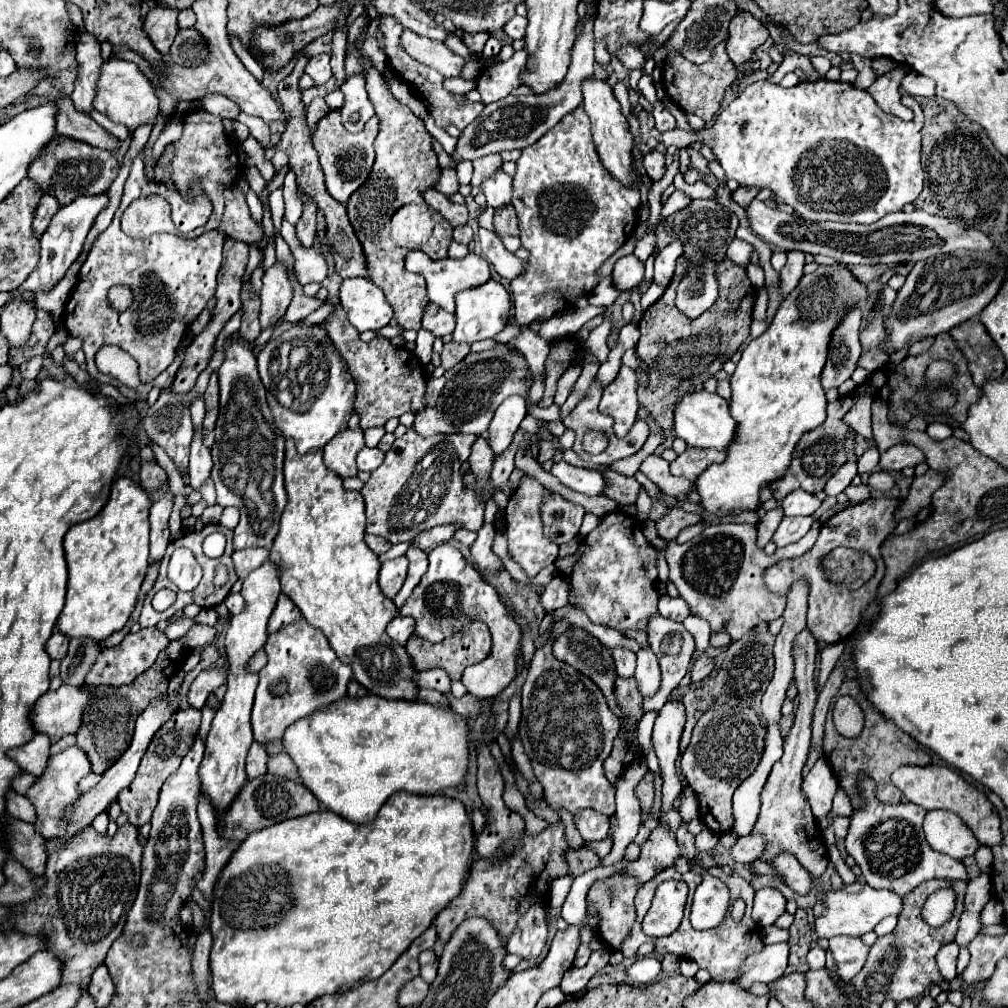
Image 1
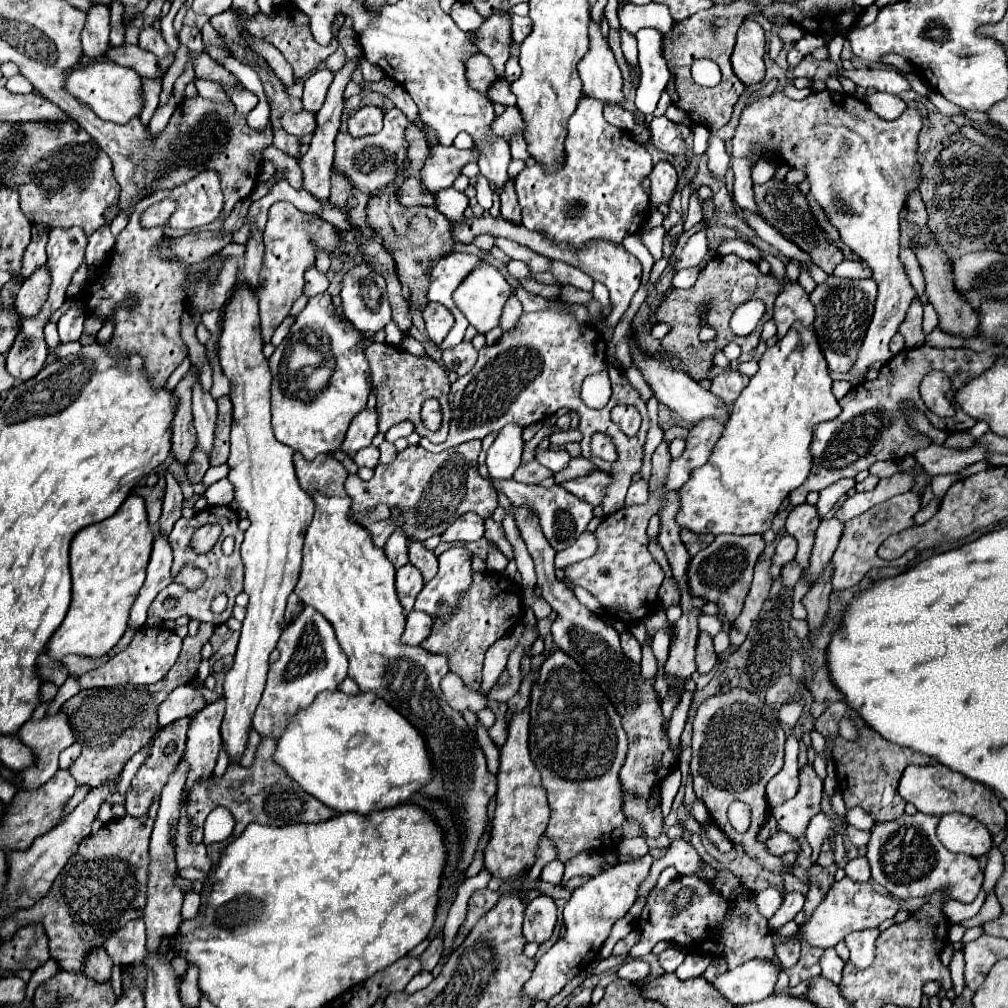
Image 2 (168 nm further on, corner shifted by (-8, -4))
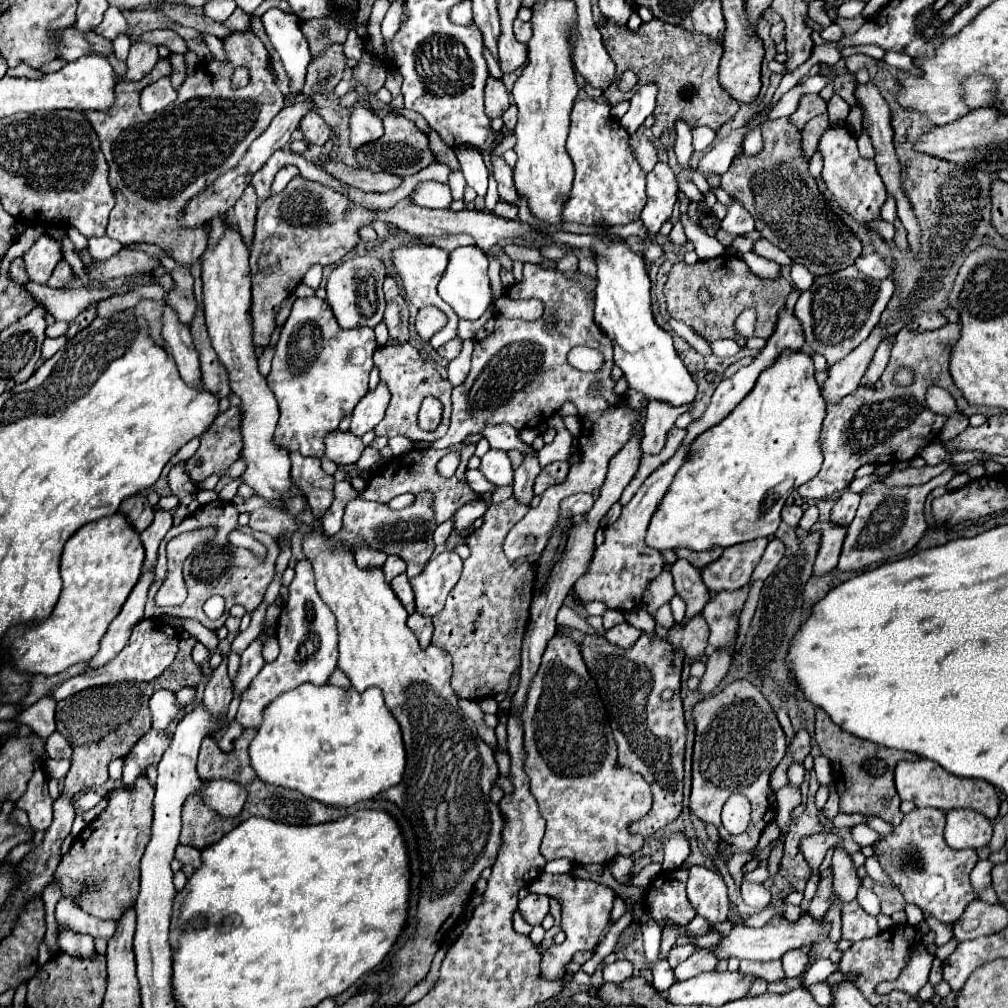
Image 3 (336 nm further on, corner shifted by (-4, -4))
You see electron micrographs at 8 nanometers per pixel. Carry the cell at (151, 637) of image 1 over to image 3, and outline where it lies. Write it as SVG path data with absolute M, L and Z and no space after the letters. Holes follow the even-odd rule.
M145 618L133 628L133 634L131 634L127 646L113 660L109 660L101 668L87 670L79 676L65 680L51 696L55 696L57 700L63 700L63 698L69 698L71 694L77 694L79 690L93 688L93 686L115 684L115 682L151 682L157 676L161 676L165 672L165 668L171 666L171 662L175 660L175 654L177 654L177 644L179 644L179 636L173 626L169 626L163 620L147 620Z

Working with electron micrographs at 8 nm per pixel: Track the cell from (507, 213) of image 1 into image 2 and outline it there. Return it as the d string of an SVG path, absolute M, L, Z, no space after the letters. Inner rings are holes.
M509 178L507 186L503 186L503 194L501 194L501 216L505 220L509 220L509 222L521 224L521 208L519 208L519 202L517 202L513 178Z

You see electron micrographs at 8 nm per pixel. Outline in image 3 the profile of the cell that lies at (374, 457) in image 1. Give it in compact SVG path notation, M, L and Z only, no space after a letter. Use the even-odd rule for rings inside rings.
M335 430L335 434L327 436L325 454L335 464L355 464L361 458L363 450L365 450L363 442L349 432Z

